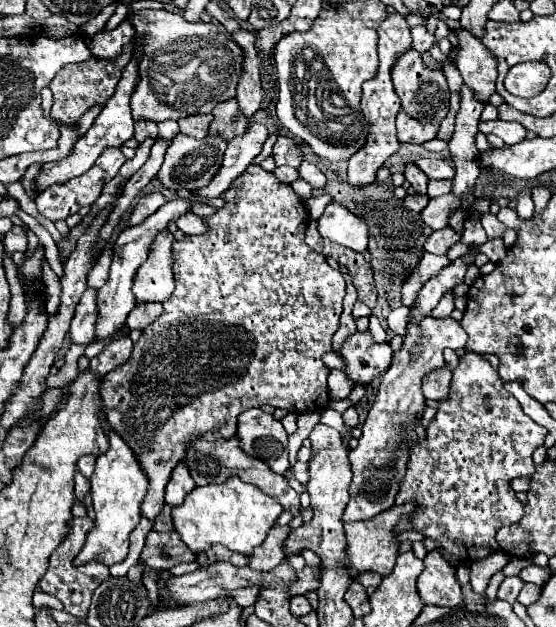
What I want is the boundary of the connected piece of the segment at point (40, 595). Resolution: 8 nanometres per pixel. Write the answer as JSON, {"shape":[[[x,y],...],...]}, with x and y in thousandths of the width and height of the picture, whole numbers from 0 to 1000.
{"shape":[[[65,943],[59,947],[58,963],[63,970],[74,970],[77,967],[90,967],[90,970],[113,973],[113,963],[99,951],[88,949],[79,944]]]}

